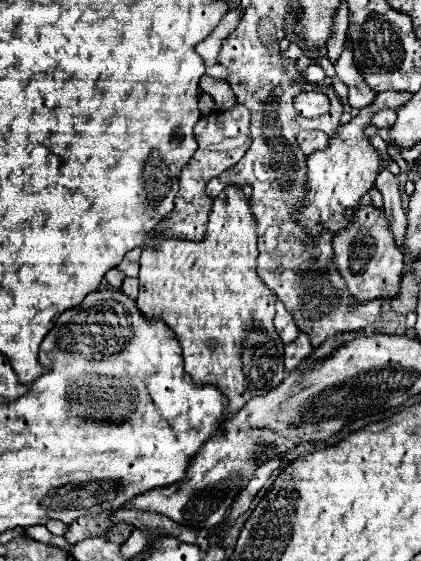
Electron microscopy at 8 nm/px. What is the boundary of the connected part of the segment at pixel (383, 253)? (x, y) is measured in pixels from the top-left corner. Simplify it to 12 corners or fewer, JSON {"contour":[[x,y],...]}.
{"contour":[[361,206],[333,240],[357,304],[393,300],[405,264],[389,222]]}

